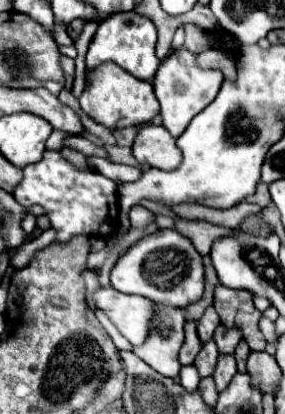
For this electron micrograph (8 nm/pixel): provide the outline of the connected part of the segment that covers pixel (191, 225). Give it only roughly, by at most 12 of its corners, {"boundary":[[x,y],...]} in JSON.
{"boundary":[[175,218],[179,234],[189,238],[203,256],[211,242],[225,236],[221,228],[203,220]]}

